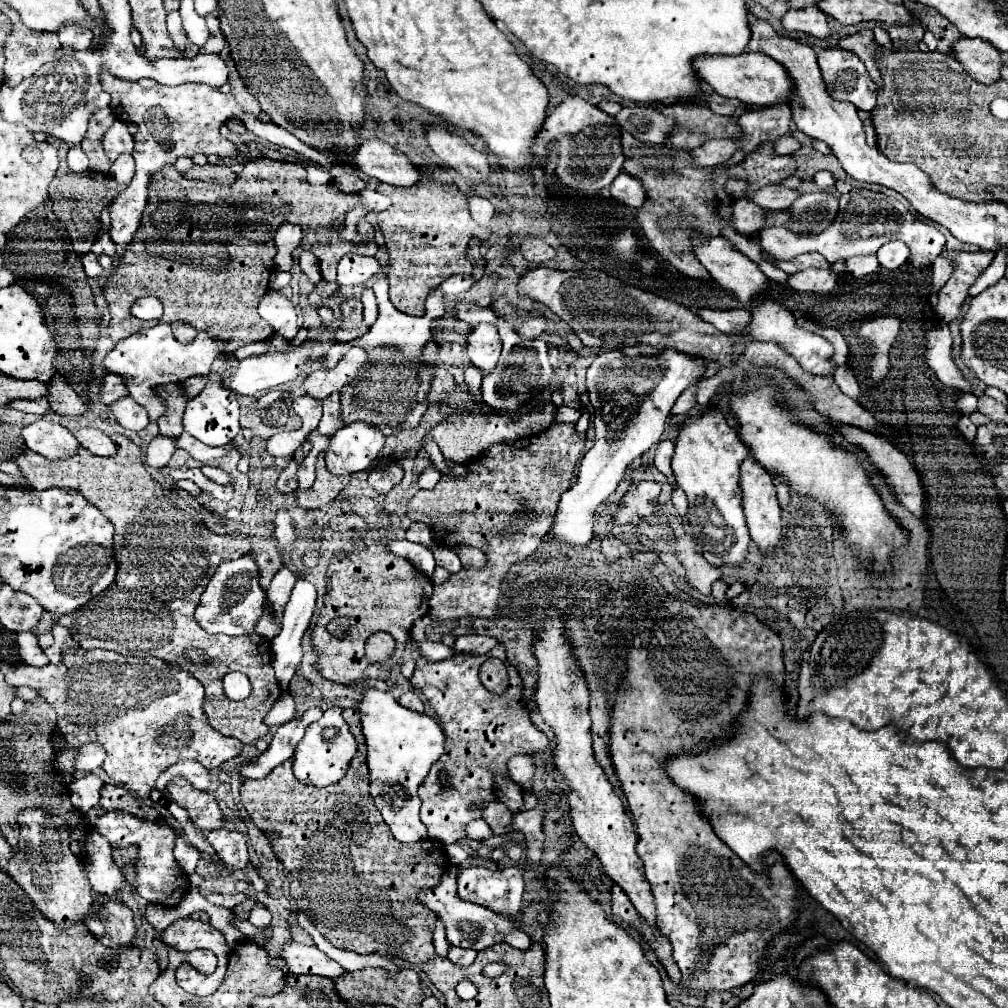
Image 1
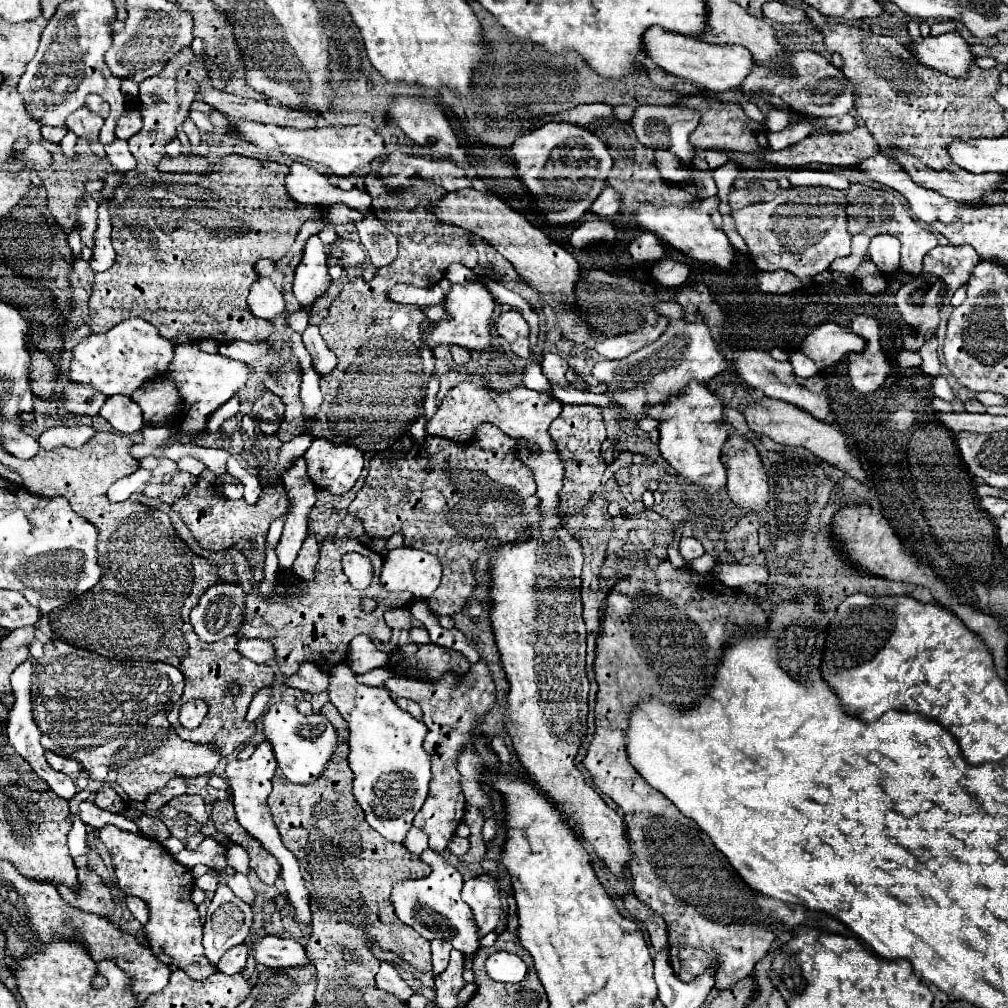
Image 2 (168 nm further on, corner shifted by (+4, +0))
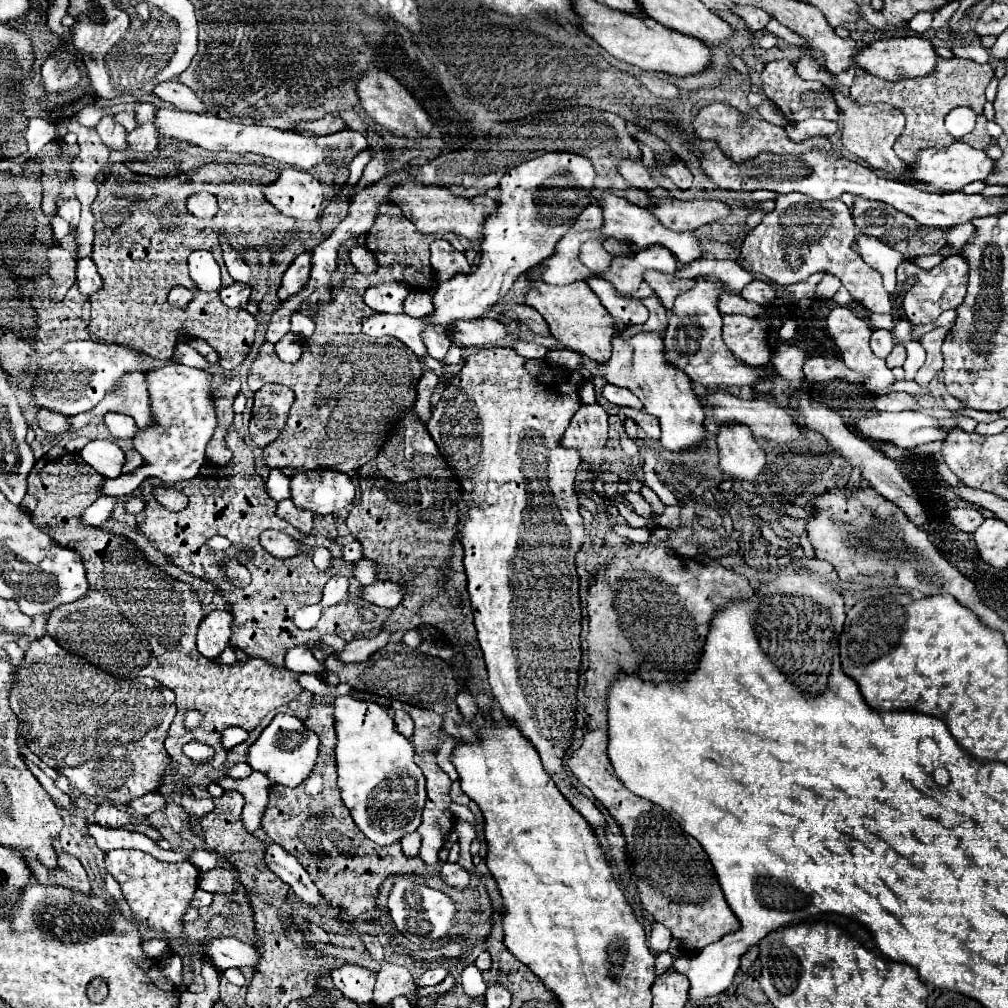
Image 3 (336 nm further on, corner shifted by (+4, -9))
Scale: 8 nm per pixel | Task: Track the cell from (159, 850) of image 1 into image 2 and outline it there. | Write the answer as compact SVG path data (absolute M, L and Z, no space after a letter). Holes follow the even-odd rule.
M106 824L98 830L98 834L110 850L120 890L124 890L124 894L128 896L142 898L150 908L150 922L144 926L144 930L152 954L164 964L184 970L192 980L202 982L216 974L218 968L212 966L204 956L202 922L196 904L190 898L190 892L194 888L190 870L178 864L160 842L140 832L126 832L116 828L114 824Z

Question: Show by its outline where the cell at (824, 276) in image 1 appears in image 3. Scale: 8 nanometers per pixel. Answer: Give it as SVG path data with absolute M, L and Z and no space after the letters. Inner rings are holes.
M754 279L750 285L746 285L740 295L748 301L754 301L758 305L768 305L774 301L776 293L770 289L770 285L766 281L760 281L760 279Z

